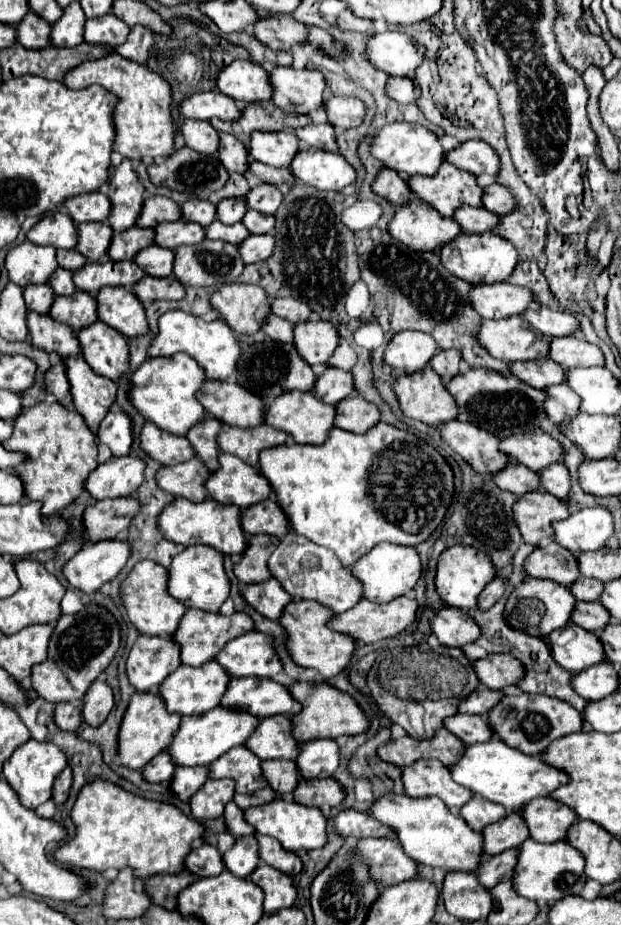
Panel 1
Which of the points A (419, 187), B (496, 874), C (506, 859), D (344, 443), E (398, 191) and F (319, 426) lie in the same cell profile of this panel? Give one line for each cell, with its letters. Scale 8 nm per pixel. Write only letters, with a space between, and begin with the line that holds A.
A
B C
D
E
F

